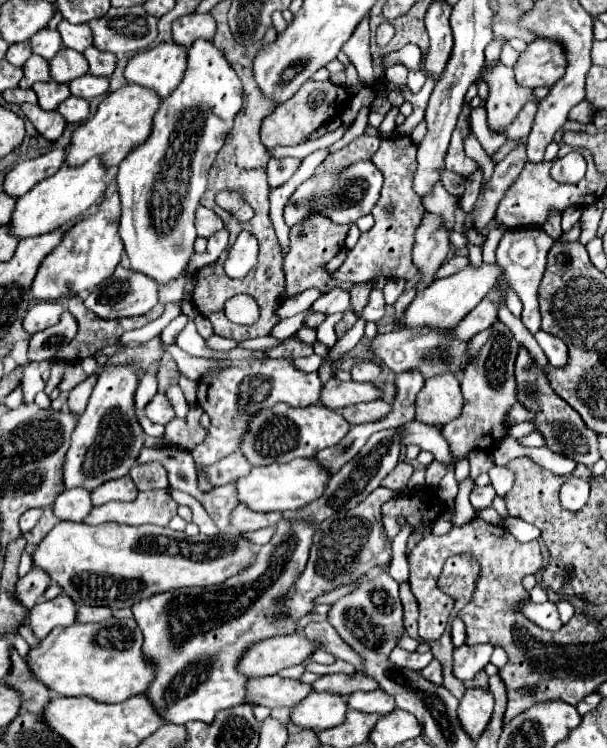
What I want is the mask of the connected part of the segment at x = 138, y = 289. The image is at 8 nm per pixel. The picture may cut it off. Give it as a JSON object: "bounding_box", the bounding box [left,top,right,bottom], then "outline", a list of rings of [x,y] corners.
{"bounding_box":[84,264,158,320],"outline":[[[122,264],[116,266],[114,274],[106,278],[100,286],[96,286],[90,296],[84,300],[86,308],[92,310],[96,316],[112,320],[112,318],[124,318],[124,316],[140,316],[150,312],[158,304],[158,282],[144,276],[142,272],[134,272],[124,268]]]}

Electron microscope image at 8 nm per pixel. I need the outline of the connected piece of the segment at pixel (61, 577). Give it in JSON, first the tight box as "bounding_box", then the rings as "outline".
{"bounding_box":[34,520,256,608],"outline":[[[66,520],[56,524],[34,552],[34,564],[44,568],[76,604],[104,604],[110,608],[132,606],[156,592],[222,584],[246,570],[254,558],[256,544],[236,528],[212,538],[204,534],[190,538],[186,532],[152,524],[122,526],[106,522],[88,526]]]}

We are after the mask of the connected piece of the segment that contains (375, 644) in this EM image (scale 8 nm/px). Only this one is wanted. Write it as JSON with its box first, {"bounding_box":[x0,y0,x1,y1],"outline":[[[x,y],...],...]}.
{"bounding_box":[328,574,406,676],"outline":[[[378,574],[376,578],[360,578],[360,588],[350,596],[338,600],[328,614],[328,622],[336,628],[346,644],[350,644],[366,662],[364,672],[370,676],[372,670],[388,670],[388,654],[406,634],[404,630],[404,608],[398,596],[398,582],[388,574]]]}

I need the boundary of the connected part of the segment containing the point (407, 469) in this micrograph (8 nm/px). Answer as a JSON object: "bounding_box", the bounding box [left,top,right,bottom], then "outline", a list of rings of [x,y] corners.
{"bounding_box":[382,462,414,490],"outline":[[[400,462],[400,464],[394,468],[394,472],[388,474],[388,476],[382,480],[382,486],[390,488],[390,490],[400,490],[400,488],[406,486],[406,482],[408,482],[410,476],[412,476],[412,472],[414,472],[414,468],[412,468],[410,464]]]}

